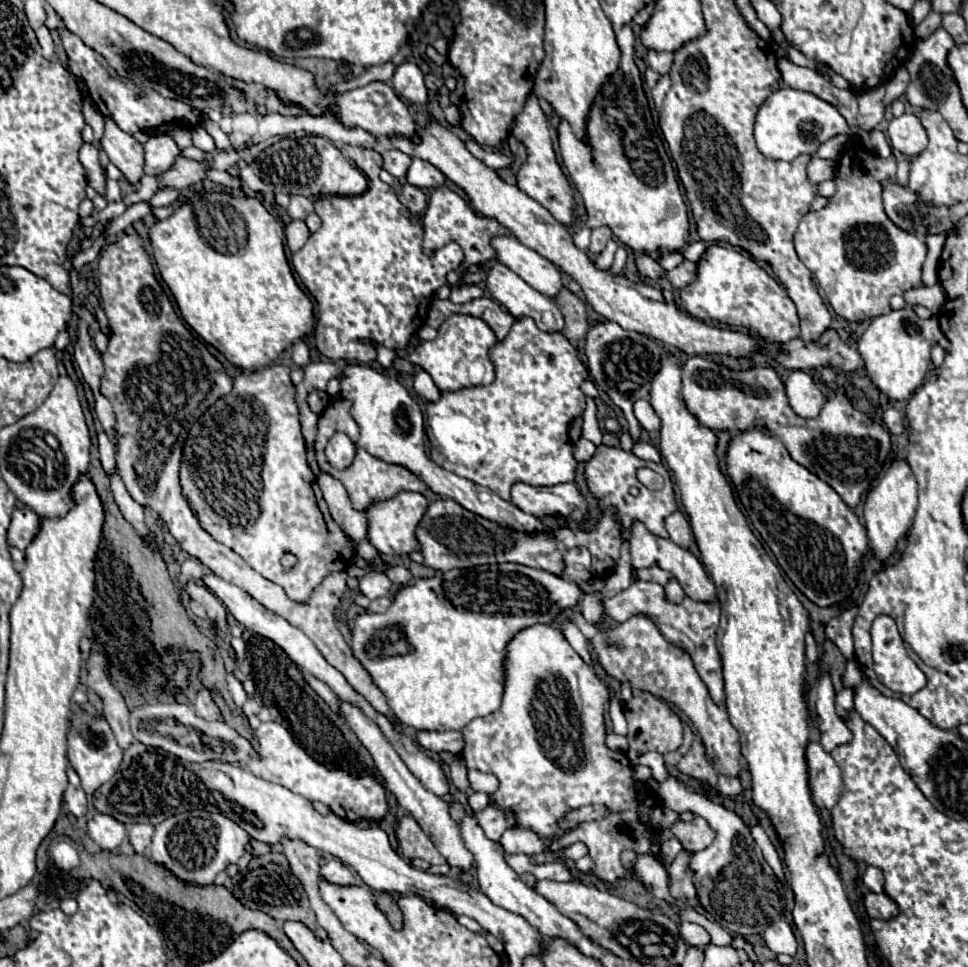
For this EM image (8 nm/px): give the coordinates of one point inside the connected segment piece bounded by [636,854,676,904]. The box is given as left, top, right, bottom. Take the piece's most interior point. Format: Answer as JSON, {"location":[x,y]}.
{"location":[651,870]}

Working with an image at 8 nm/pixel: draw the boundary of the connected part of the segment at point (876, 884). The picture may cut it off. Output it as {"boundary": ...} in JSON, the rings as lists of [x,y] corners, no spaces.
{"boundary":[[[868,866],[866,874],[864,874],[864,884],[872,892],[882,892],[882,888],[884,888],[884,874],[882,874],[882,870],[876,868],[876,866]]]}

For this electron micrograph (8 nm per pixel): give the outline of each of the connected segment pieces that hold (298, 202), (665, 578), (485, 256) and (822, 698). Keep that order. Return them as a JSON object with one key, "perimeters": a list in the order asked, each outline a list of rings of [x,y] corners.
{"perimeters":[[[[292,196],[290,198],[290,206],[286,210],[288,210],[292,220],[304,220],[308,214],[314,212],[314,204],[306,196]]],[[[646,568],[646,570],[636,570],[636,576],[640,578],[640,580],[654,580],[654,582],[658,582],[658,584],[662,584],[662,586],[666,586],[674,576],[670,574],[670,572],[666,572],[666,570],[658,570],[658,568],[654,568],[654,570],[650,570],[650,568]]],[[[440,186],[430,194],[428,200],[428,208],[422,220],[422,228],[424,228],[424,252],[428,254],[430,250],[436,250],[436,244],[448,244],[450,240],[458,242],[464,250],[464,262],[460,264],[458,272],[466,272],[470,264],[484,264],[490,260],[496,260],[496,250],[492,246],[492,238],[496,238],[498,234],[510,234],[506,228],[502,228],[494,218],[488,216],[480,216],[478,212],[472,210],[472,206],[468,202],[464,202],[462,196],[458,196],[454,190]]],[[[822,676],[818,682],[818,700],[816,700],[816,716],[820,730],[820,746],[826,752],[832,752],[836,746],[850,742],[852,734],[842,722],[842,718],[834,712],[834,688],[830,676]]]]}

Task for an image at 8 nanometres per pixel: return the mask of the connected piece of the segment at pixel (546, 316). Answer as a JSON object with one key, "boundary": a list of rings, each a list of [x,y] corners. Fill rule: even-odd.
{"boundary":[[[492,262],[490,266],[490,274],[488,274],[488,280],[486,280],[486,288],[490,290],[490,294],[508,308],[508,312],[514,316],[514,318],[532,318],[536,322],[536,326],[542,330],[542,332],[548,332],[548,334],[564,334],[564,316],[558,308],[558,304],[554,304],[550,298],[542,296],[538,290],[530,288],[520,276],[516,276],[510,268],[506,268],[504,264],[500,262]]]}

